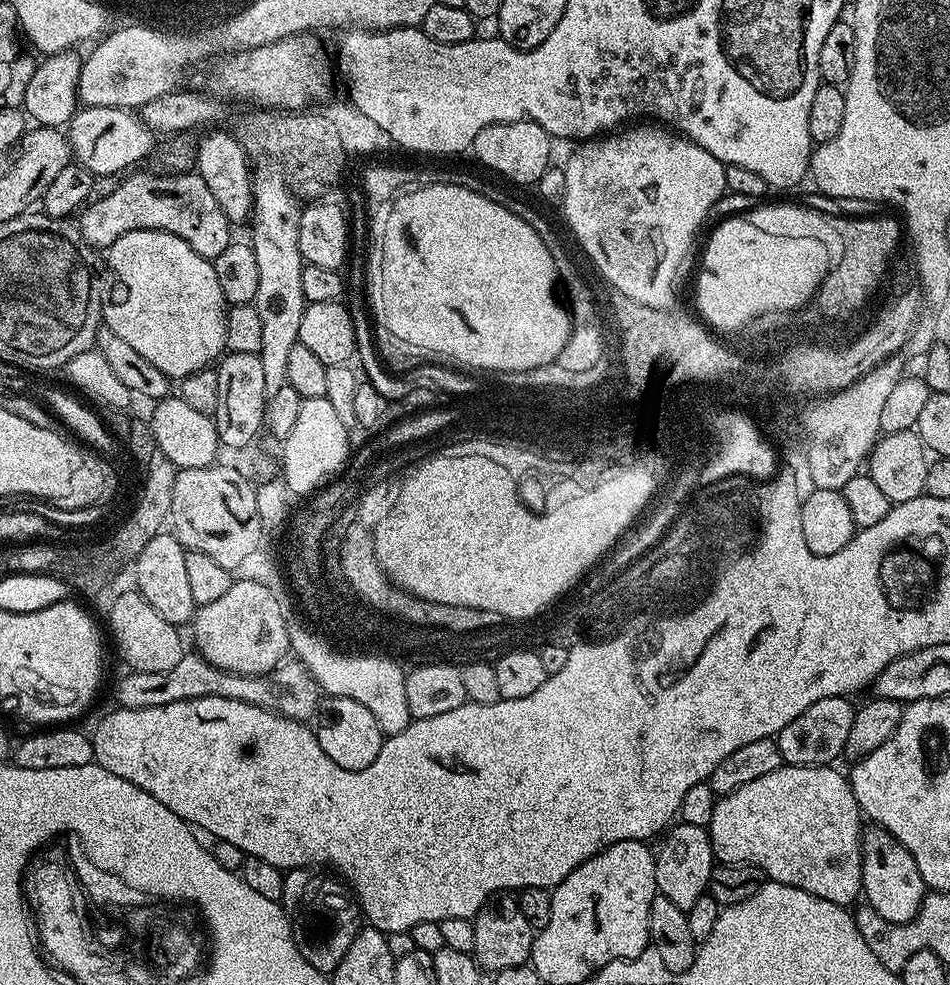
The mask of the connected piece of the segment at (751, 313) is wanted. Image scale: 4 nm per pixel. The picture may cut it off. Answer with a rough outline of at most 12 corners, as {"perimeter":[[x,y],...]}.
{"perimeter":[[724,220],[704,248],[695,311],[744,330],[794,313],[827,275],[820,244]]}

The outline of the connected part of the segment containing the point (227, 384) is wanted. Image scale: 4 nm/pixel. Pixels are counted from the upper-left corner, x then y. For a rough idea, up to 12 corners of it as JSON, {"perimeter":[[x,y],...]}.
{"perimeter":[[254,354],[221,355],[221,445],[244,448],[266,424],[268,395]]}

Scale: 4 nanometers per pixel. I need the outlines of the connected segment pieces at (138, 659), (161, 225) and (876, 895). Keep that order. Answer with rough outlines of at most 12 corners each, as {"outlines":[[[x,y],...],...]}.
{"outlines":[[[135,590],[108,628],[131,671],[174,670],[181,629]],[[199,172],[125,175],[78,227],[107,250],[134,230],[214,261],[233,225]],[[879,826],[863,829],[862,896],[891,924],[926,895],[918,862]]]}

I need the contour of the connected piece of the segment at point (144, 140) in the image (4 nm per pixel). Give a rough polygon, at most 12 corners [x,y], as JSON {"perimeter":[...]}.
{"perimeter":[[81,107],[75,163],[119,177],[153,155],[154,134],[127,108]]}

